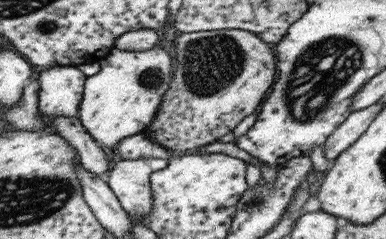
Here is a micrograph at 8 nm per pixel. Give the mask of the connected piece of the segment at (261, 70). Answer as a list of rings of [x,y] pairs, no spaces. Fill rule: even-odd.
[[[222,29],[222,30],[209,30],[191,33],[182,33],[178,36],[174,44],[176,46],[176,63],[175,70],[172,75],[172,82],[170,88],[165,92],[163,101],[159,106],[159,111],[156,113],[155,119],[149,124],[148,127],[142,132],[150,140],[157,142],[160,146],[168,149],[173,155],[180,155],[188,153],[195,148],[206,146],[207,144],[218,141],[221,136],[232,133],[234,128],[238,126],[238,123],[249,114],[252,114],[263,103],[266,96],[266,92],[270,91],[274,82],[274,76],[276,76],[276,60],[274,60],[274,54],[267,42],[264,42],[256,33],[244,30],[244,29]]]

